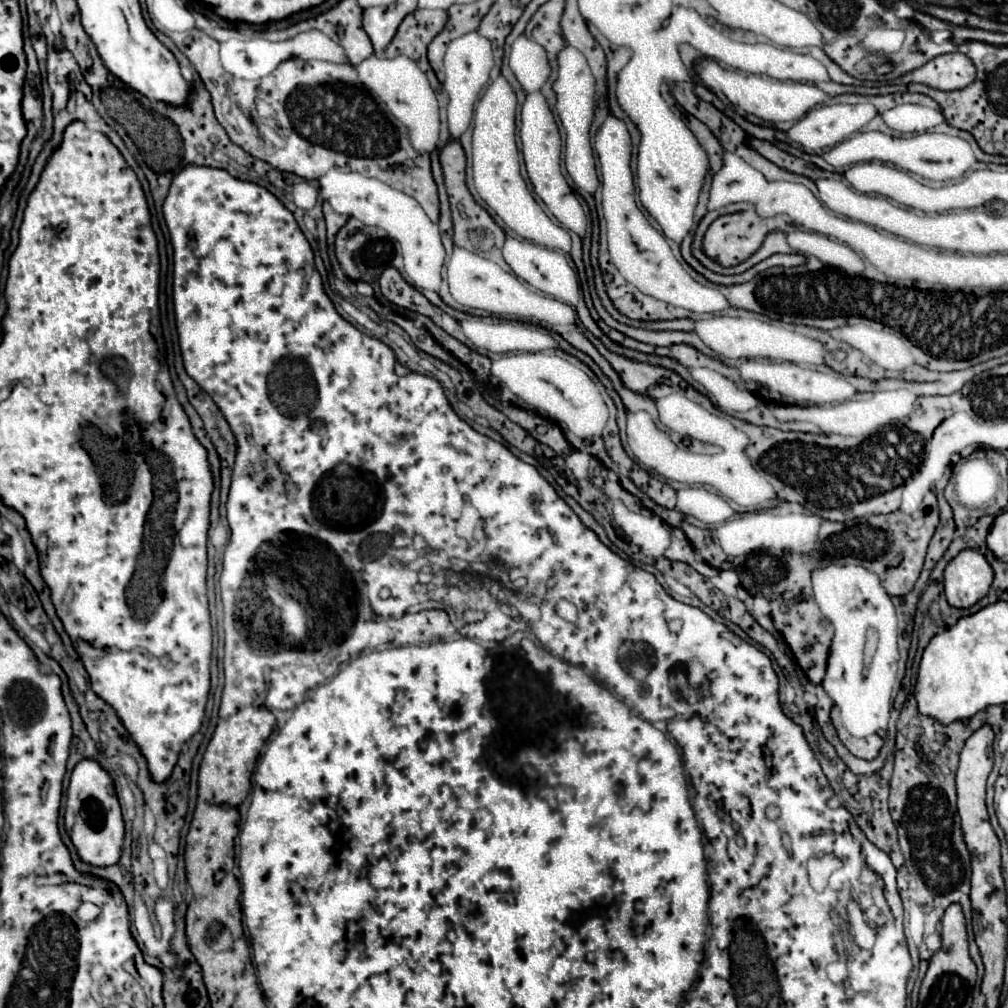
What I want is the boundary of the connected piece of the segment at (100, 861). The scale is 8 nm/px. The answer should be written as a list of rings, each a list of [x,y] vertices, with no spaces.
[[[83,759],[75,765],[67,789],[65,809],[65,827],[73,845],[79,851],[79,857],[89,865],[115,865],[121,855],[123,817],[113,779],[95,759]]]

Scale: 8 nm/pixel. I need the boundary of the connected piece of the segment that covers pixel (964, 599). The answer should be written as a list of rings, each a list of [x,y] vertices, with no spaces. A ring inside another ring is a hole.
[[[973,549],[961,551],[945,567],[945,595],[951,607],[969,609],[983,599],[991,587],[993,569],[985,557]]]

